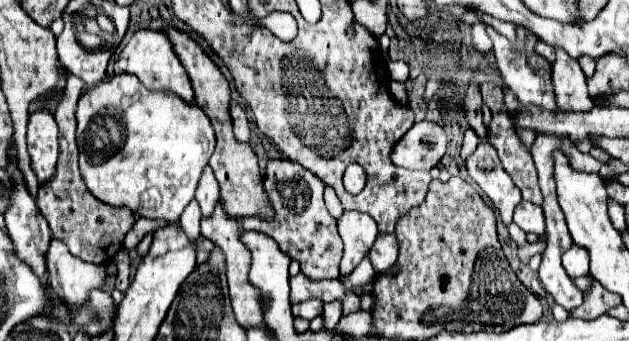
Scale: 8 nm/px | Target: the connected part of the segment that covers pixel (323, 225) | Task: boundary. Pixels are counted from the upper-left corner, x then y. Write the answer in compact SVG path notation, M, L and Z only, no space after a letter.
M270 160L264 174L264 190L276 210L268 222L264 218L242 218L244 230L268 234L284 254L300 262L300 272L310 280L338 278L338 264L342 258L342 240L338 236L336 220L328 214L324 204L324 182L292 160Z

